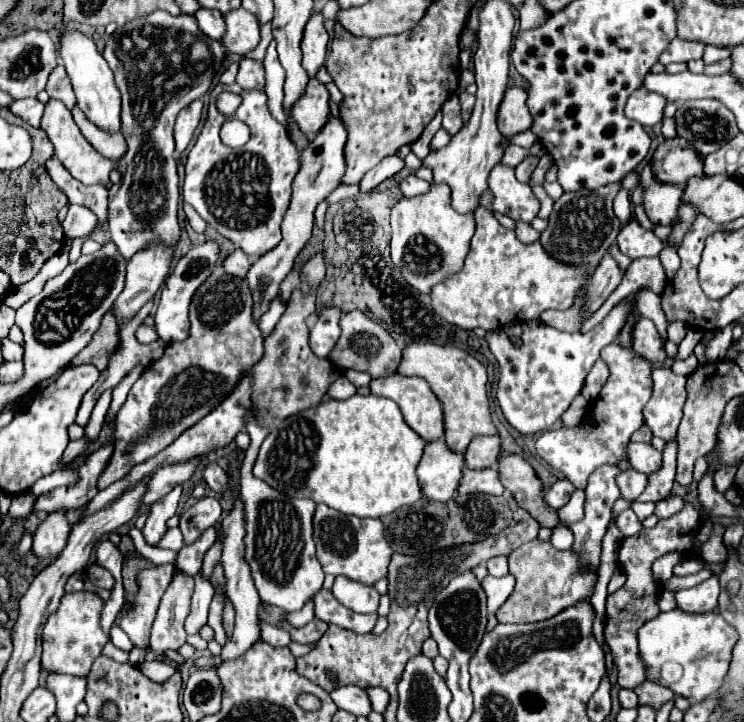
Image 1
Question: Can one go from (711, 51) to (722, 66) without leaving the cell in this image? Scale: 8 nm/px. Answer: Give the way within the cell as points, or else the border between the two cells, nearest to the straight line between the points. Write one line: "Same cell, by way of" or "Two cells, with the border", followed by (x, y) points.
Two cells, with the border (705, 65), (711, 65), (713, 63), (716, 63), (717, 61), (720, 61), (721, 59), (727, 59), (730, 57)

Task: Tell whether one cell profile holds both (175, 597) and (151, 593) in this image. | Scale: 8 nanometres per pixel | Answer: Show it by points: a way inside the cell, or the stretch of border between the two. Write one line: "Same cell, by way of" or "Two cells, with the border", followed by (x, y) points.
Two cells, with the border (149, 649), (149, 635), (154, 616), (166, 590), (172, 585), (172, 580), (175, 578), (178, 570)

